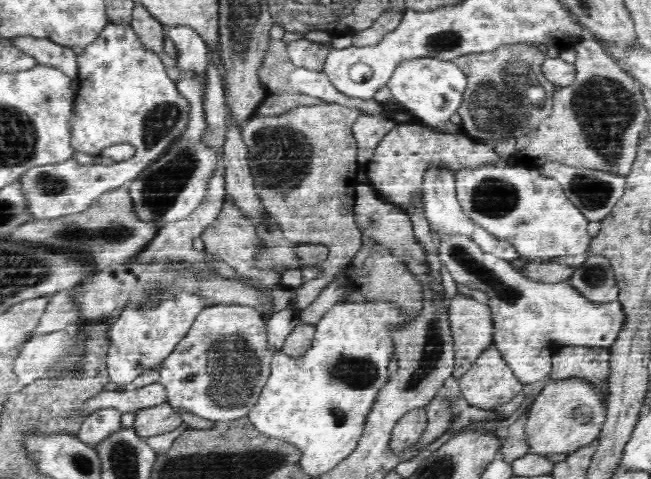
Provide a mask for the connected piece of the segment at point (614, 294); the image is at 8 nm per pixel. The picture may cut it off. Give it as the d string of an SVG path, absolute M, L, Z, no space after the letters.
M586 255L588 259L575 268L569 283L592 303L604 305L618 301L619 287L611 261L601 255Z

